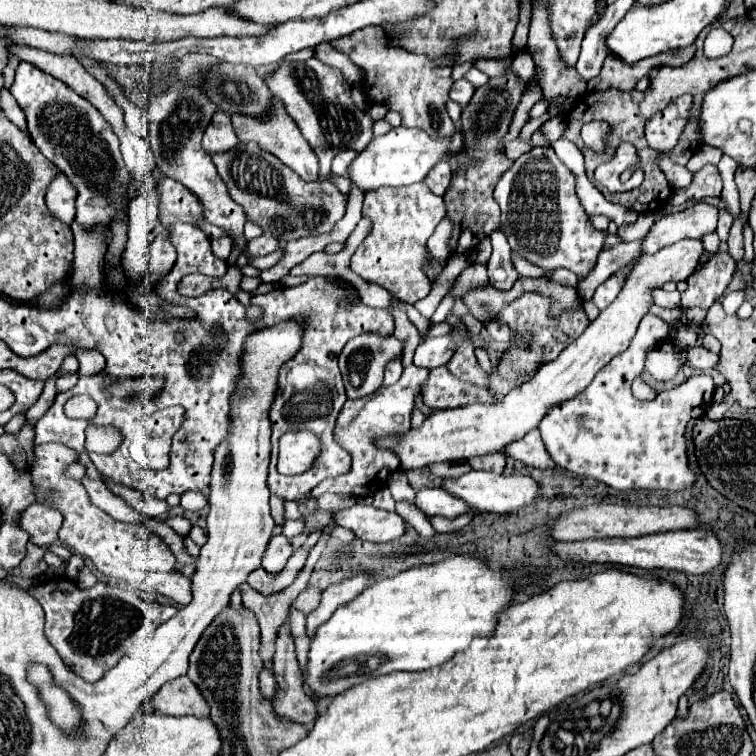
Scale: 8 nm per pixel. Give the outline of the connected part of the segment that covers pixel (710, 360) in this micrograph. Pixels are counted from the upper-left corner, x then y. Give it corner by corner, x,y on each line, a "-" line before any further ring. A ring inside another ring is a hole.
699,346
687,351
687,360
694,369
706,370
717,365
719,356

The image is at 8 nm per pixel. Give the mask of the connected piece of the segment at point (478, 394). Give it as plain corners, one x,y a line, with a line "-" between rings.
438,367
430,371
428,381
424,383
422,399
430,409
454,409
462,407
460,403
490,403
494,395
490,389
460,383
460,379
452,377
446,367

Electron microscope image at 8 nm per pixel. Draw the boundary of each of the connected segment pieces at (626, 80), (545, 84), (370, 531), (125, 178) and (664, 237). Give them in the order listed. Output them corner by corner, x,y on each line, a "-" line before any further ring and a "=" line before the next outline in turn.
694,45
684,47
684,51
668,51
664,55
646,57
636,63
626,63
616,55
608,55
602,65
600,75
588,81
588,91
608,91
608,89
632,91
634,85
642,77
648,77
652,69
662,67
662,65
684,65
692,59
692,55
694,55
=
534,3
534,7
532,7
532,23
530,23
530,33
528,33
528,53
534,57
538,85
548,101
558,97
558,95
568,95
568,97
576,99
582,93
586,93
586,85
578,79
576,71
564,67
564,63
558,57
556,43
550,35
546,5
=
354,505
334,515
340,527
352,529
364,541
394,541
406,533
406,521
398,513
372,505
=
28,61
18,65
16,81
10,87
10,93
26,113
26,123
34,145
76,187
76,223
86,231
102,231
106,243
110,245
110,225
116,221
128,223
126,205
128,185
132,181
110,123
92,103
72,91
66,83
40,71
=
694,203
692,209
664,215
654,221
644,239
644,253
656,253
658,249
672,245
680,239
700,239
714,233
718,227
718,209
708,203

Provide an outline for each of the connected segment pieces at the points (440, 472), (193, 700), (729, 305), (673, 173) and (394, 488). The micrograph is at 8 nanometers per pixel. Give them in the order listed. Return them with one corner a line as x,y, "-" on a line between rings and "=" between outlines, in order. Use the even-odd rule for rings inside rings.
440,462
429,466
430,473
436,478
458,478
471,470
470,465
465,462
=
180,677
172,683
166,683
152,699
156,711
164,715
194,715
194,717
208,717
210,707
200,695
198,687
188,679
=
738,289
738,291
732,291
732,293
728,293
728,295
722,299
724,311
726,311
728,315
736,313
736,311
738,311
738,307
744,303
744,297
746,297
746,291
744,291
744,289
=
662,159
660,165
664,167
664,171
666,171
666,175
668,175
670,183
672,183
672,187
688,187
688,185
692,183
692,177
694,177
694,175
692,175
686,167
674,165
674,163
670,163
668,159
=
396,475
388,481
388,489
392,491
392,497
396,499
396,501
406,501
406,503
410,503
412,507
416,507
416,501
414,501
414,497
416,497
416,491
410,487
410,483
406,481
406,479
396,479

